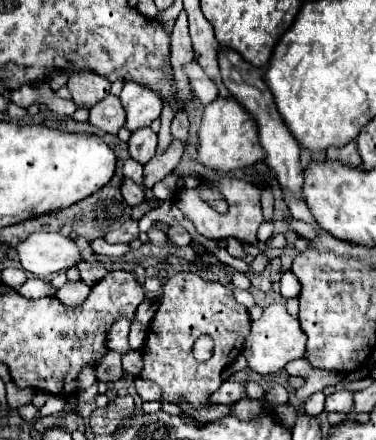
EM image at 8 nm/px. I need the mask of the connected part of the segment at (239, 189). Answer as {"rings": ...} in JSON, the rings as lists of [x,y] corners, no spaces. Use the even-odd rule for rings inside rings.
{"rings":[[[223,177],[219,181],[209,181],[209,183],[201,183],[201,187],[195,187],[195,189],[183,189],[177,193],[175,197],[175,205],[179,207],[179,211],[195,225],[195,231],[201,233],[203,237],[207,239],[225,239],[225,237],[237,237],[237,239],[243,239],[243,241],[257,241],[255,233],[257,233],[257,227],[263,223],[263,213],[261,213],[261,203],[259,203],[259,197],[261,197],[261,189],[249,181],[243,181],[243,179],[233,179],[233,177]],[[203,185],[213,185],[213,187],[219,187],[219,191],[223,193],[225,201],[229,203],[229,211],[225,215],[217,213],[215,209],[211,209],[205,201],[199,199],[199,189]]]}

